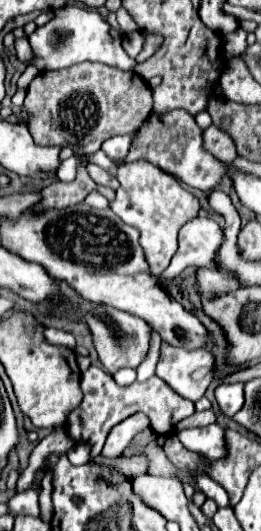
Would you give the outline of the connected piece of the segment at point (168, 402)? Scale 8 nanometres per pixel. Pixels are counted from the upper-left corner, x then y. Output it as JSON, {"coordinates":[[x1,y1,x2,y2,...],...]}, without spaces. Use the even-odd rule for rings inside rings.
{"coordinates":[[90,366,86,372,82,372,80,388,84,392,84,398,82,398,82,404,68,418,68,432,74,442,84,442,90,446,92,458,96,458,102,452,102,446,110,428,136,412,144,412,150,418,152,430,158,436,174,434,176,424,194,414,194,402,178,396,158,376,152,376,146,382,134,382,128,388,118,388,118,384,114,384,114,378,108,372,104,372,104,368]]}

